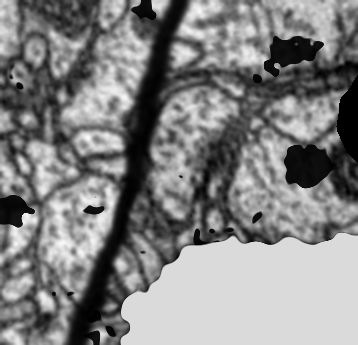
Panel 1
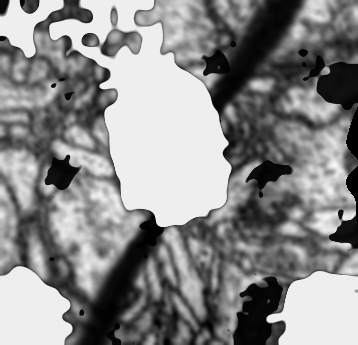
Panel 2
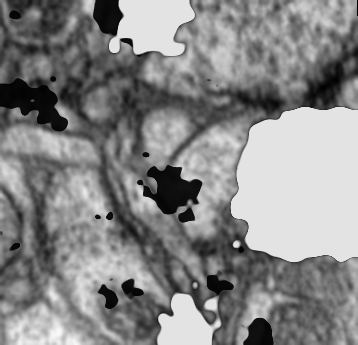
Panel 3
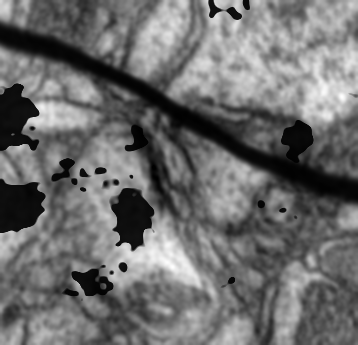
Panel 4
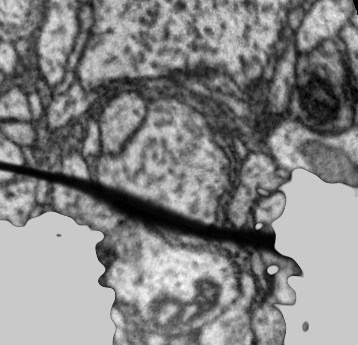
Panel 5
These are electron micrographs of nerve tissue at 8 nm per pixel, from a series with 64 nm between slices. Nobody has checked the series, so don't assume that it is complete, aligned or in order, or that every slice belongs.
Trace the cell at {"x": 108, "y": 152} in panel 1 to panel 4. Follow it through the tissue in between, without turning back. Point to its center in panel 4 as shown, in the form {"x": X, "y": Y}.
{"x": 80, "y": 90}

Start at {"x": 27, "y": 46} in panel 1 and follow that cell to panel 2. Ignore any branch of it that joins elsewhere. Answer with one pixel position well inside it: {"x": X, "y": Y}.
{"x": 40, "y": 69}

